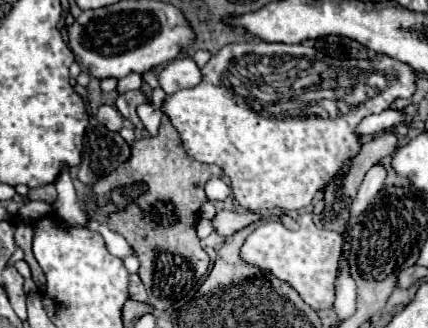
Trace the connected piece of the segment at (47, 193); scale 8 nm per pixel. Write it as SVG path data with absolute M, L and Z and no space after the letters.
M43 185L43 187L37 187L37 189L31 189L29 195L27 195L31 201L39 199L39 201L45 201L45 203L53 203L55 197L57 197L57 191L55 191L55 185Z

